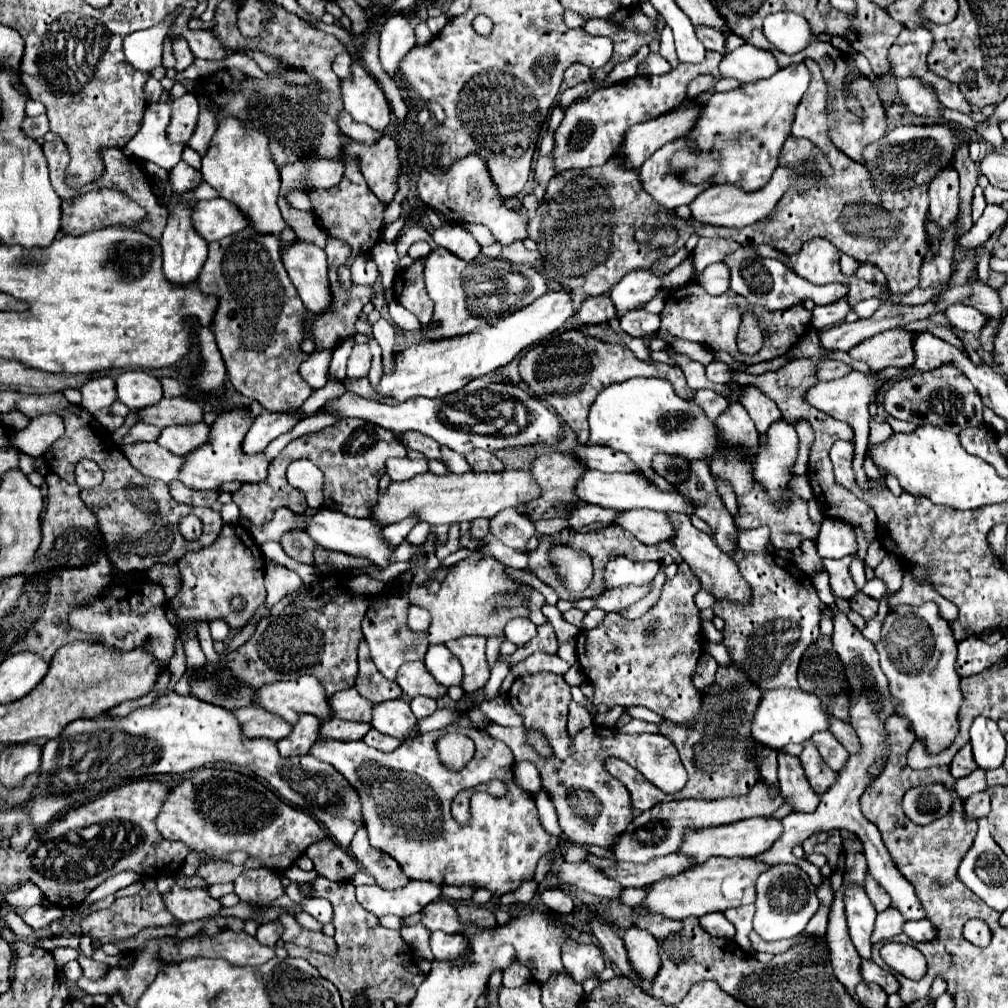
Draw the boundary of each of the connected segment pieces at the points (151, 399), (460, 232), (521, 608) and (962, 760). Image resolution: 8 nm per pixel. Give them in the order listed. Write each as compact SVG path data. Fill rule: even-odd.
M142 370L122 372L116 378L116 390L118 390L118 400L134 412L144 406L156 404L162 398L160 380Z
M442 224L438 228L432 228L432 238L438 246L450 250L462 260L474 260L480 254L480 244L470 236L468 230L464 230L460 224Z
M474 554L470 558L460 560L446 580L440 586L438 594L430 594L424 586L408 588L410 604L422 606L430 612L432 622L426 630L428 644L444 644L448 640L460 636L498 636L504 632L508 620L518 616L528 616L528 594L530 586L518 584L504 574L500 562L496 562L490 554Z
M970 744L962 746L962 748L956 752L956 756L954 756L952 764L950 764L950 772L952 772L954 778L968 776L968 774L972 774L976 768L978 768L978 766L976 766L976 762L974 762L974 758L972 758L972 748L970 748Z

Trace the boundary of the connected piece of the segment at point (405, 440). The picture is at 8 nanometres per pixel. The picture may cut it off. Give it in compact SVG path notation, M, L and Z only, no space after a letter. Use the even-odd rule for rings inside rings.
M408 430L408 432L402 432L398 436L398 440L408 448L408 450L416 450L416 452L422 452L424 456L428 458L436 458L436 460L442 460L440 456L440 444L432 442L432 438L420 434L420 432L414 432L414 430Z

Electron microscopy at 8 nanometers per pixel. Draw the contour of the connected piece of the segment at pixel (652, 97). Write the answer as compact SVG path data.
M706 52L704 62L700 64L678 64L678 68L662 76L636 74L634 78L628 78L624 82L600 88L588 98L576 100L566 110L566 116L554 136L554 172L560 174L560 170L584 170L590 166L602 166L608 158L614 156L624 138L624 132L632 124L648 122L680 106L686 98L686 84L692 78L710 72L714 78L720 78L720 60L722 54Z

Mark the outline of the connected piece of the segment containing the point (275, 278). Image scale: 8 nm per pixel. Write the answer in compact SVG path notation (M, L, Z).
M244 228L212 242L198 286L202 294L218 298L212 332L232 386L270 412L300 408L312 394L312 388L298 374L298 366L306 358L300 350L306 308L284 270L280 240Z

